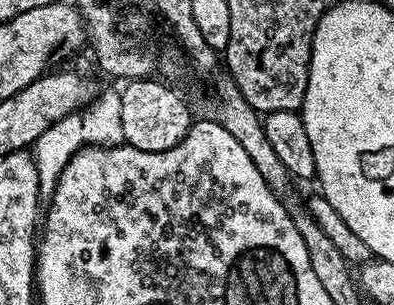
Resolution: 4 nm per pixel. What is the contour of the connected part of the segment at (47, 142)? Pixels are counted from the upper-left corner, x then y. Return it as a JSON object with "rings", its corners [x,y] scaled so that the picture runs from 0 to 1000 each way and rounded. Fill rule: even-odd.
{"rings":[[[256,295],[221,357],[198,364],[190,377],[170,377],[157,397],[127,410],[127,423],[117,423],[117,436],[107,436],[107,449],[96,449],[96,462],[86,472],[86,518],[102,570],[104,630],[129,633],[140,620],[157,554],[168,554],[168,541],[203,485],[226,475],[305,475],[315,469],[310,377],[302,370],[302,351],[302,295]]]}

